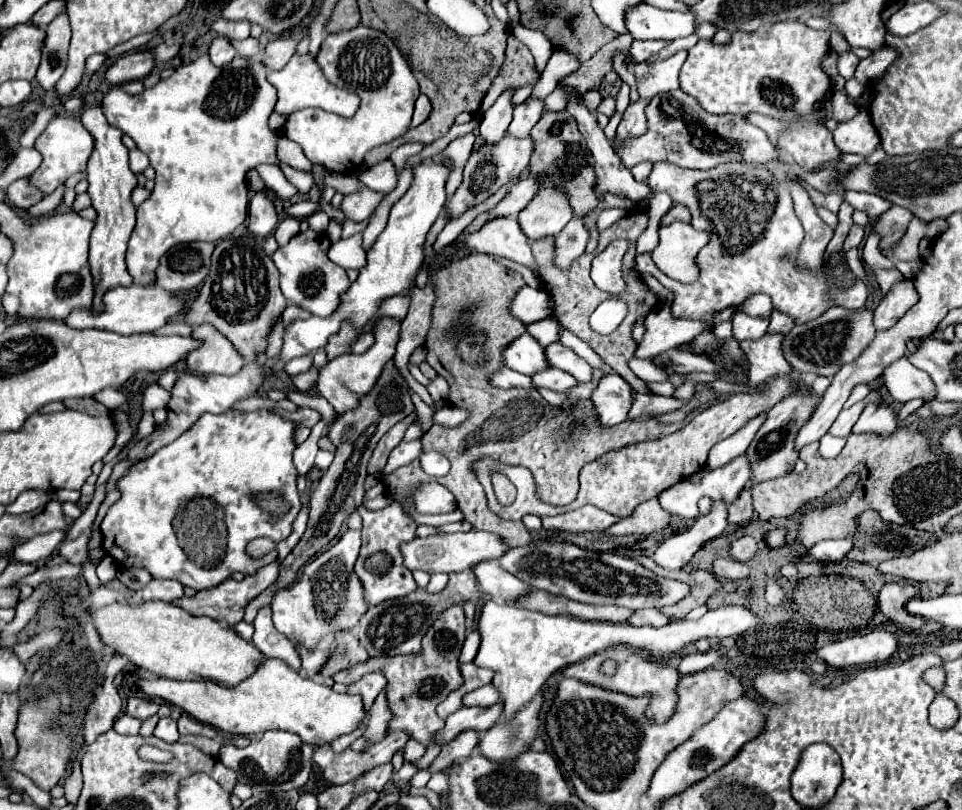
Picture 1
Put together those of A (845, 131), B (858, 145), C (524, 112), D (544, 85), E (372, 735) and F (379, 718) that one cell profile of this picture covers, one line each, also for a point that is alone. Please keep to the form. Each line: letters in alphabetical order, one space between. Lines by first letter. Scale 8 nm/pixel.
A B
C
D
E F

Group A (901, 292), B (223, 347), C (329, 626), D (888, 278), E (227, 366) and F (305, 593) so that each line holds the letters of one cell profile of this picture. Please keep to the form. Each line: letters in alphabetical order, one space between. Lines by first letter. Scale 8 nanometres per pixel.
A
B E
C F
D

